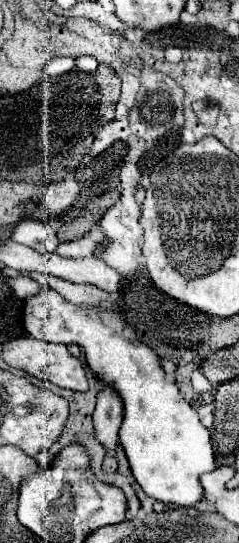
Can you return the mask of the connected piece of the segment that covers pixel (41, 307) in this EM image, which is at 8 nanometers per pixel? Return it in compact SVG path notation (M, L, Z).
M49 285L31 299L25 299L25 329L31 337L53 343L77 343L87 357L89 367L99 379L111 383L123 397L125 417L119 429L131 473L141 489L173 509L195 507L203 499L199 483L201 473L215 469L213 447L199 441L211 441L195 409L183 401L173 381L167 381L159 357L143 345L135 331L111 309L85 309L67 303Z

